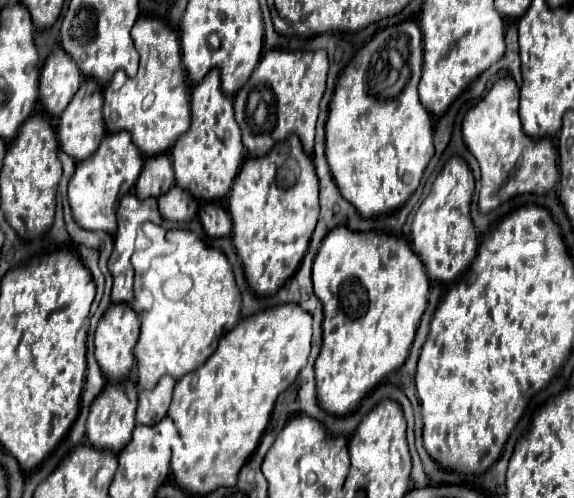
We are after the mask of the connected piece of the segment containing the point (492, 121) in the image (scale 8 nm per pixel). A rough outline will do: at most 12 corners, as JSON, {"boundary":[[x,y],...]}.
{"boundary":[[499,79],[467,111],[463,141],[481,167],[479,211],[549,193],[551,139],[523,133],[520,90]]}

